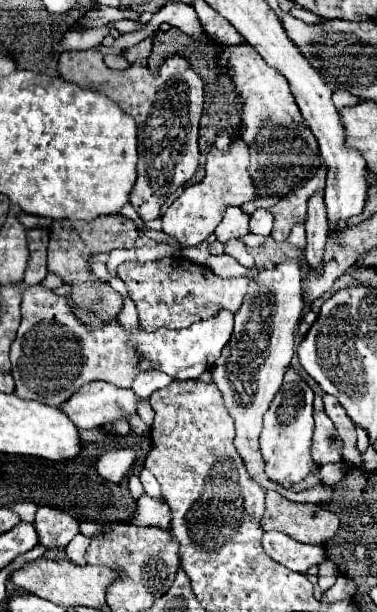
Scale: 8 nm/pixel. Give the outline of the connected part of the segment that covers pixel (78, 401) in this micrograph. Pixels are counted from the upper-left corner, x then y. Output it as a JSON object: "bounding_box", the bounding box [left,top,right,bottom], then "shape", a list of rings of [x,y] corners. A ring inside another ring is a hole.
{"bounding_box":[60,383,140,429],"shape":[[[110,383],[82,385],[68,401],[60,405],[78,429],[94,429],[116,419],[130,419],[136,413],[140,397],[132,389],[118,389]]]}

